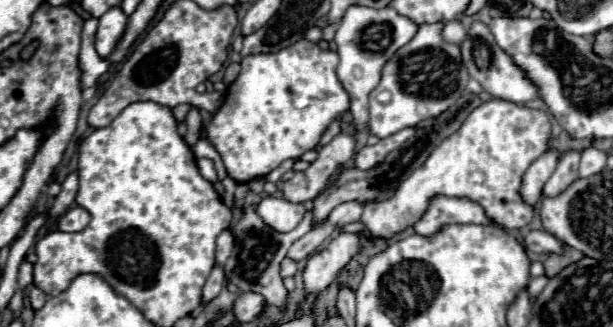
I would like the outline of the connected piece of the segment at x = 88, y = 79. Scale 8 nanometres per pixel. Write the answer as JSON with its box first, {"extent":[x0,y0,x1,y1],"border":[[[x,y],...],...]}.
{"extent":[80,17,110,87],"border":[[[90,17],[84,21],[84,29],[82,29],[82,51],[80,51],[80,67],[82,67],[82,87],[90,87],[94,85],[94,81],[106,73],[106,69],[110,67],[110,63],[106,59],[102,59],[96,51],[94,51],[94,31],[98,27],[98,19]]]}

